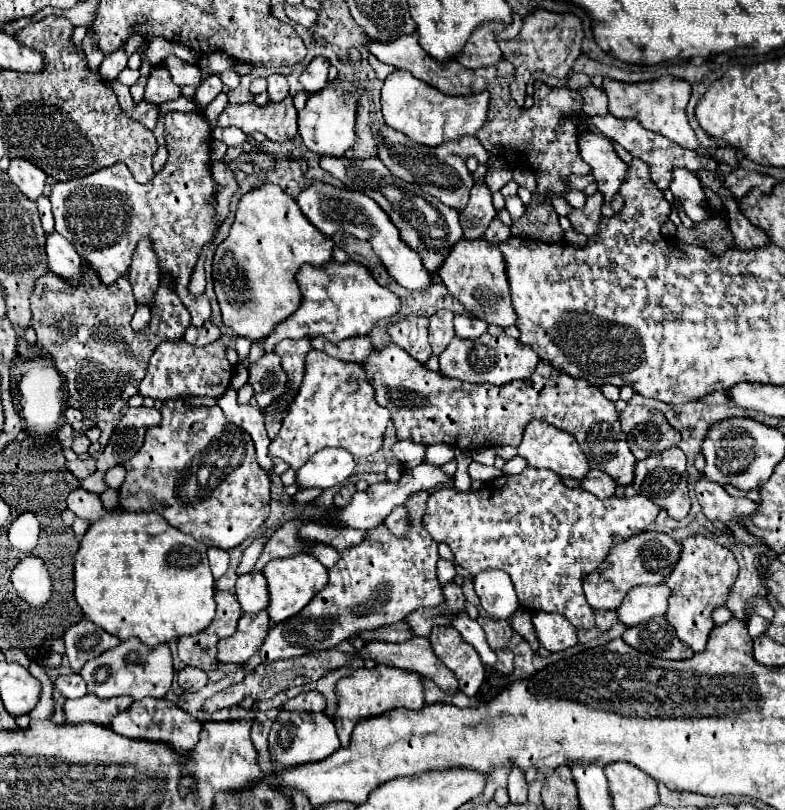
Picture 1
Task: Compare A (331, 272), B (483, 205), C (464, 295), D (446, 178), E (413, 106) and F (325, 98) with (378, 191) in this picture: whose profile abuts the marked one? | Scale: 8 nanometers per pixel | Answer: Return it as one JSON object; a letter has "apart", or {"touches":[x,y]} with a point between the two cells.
{"A":"apart","B":{"touches":[460,225]},"C":{"touches":[447,254]},"D":{"touches":[416,184]},"E":"apart","F":{"touches":[331,156]}}

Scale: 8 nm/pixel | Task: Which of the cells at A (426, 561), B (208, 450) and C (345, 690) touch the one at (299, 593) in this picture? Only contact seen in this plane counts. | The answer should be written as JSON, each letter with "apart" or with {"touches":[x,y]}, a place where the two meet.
{"A":{"touches":[309,602]},"B":"apart","C":"apart"}

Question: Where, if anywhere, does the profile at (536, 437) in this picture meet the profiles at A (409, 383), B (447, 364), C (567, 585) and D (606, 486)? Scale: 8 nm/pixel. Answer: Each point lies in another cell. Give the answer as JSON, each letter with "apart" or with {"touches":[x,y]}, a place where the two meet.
{"A":{"touches":[562,430]},"B":"apart","C":{"touches":[545,469]},"D":{"touches":[585,475]}}

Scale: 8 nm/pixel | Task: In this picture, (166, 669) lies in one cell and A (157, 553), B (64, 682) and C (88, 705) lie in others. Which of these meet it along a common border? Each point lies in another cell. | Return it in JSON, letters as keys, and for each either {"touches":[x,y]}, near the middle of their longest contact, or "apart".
{"A":{"touches":[144,643]},"B":{"touches":[84,682]},"C":{"touches":[111,696]}}

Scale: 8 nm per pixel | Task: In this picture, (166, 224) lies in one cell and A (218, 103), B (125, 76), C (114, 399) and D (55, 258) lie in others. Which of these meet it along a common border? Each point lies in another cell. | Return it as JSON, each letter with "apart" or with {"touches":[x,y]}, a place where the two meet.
{"A":{"touches":[207,120]},"B":"apart","C":{"touches":[179,296]},"D":{"touches":[73,245]}}

